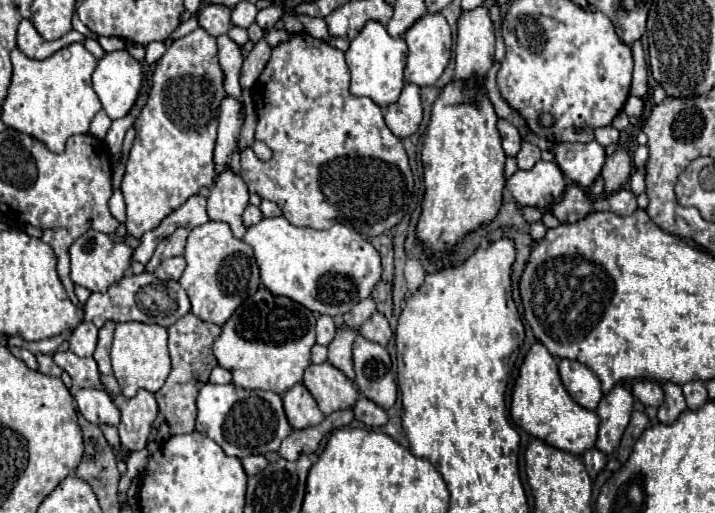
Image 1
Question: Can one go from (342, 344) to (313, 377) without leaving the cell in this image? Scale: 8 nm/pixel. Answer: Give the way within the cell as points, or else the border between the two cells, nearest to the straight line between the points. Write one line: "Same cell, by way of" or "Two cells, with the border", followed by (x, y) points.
Two cells, with the border (328, 361), (332, 366), (344, 372), (350, 380), (353, 380)

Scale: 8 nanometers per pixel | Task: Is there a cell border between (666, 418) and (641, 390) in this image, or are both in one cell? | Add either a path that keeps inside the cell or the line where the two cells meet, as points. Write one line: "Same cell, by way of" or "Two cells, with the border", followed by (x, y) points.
Two cells, with the border (658, 409), (664, 403), (665, 400), (665, 392), (662, 384)

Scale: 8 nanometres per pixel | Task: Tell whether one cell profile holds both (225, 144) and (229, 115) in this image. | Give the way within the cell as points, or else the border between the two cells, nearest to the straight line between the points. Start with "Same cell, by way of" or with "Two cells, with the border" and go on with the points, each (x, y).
Same cell, by way of (229, 130)

